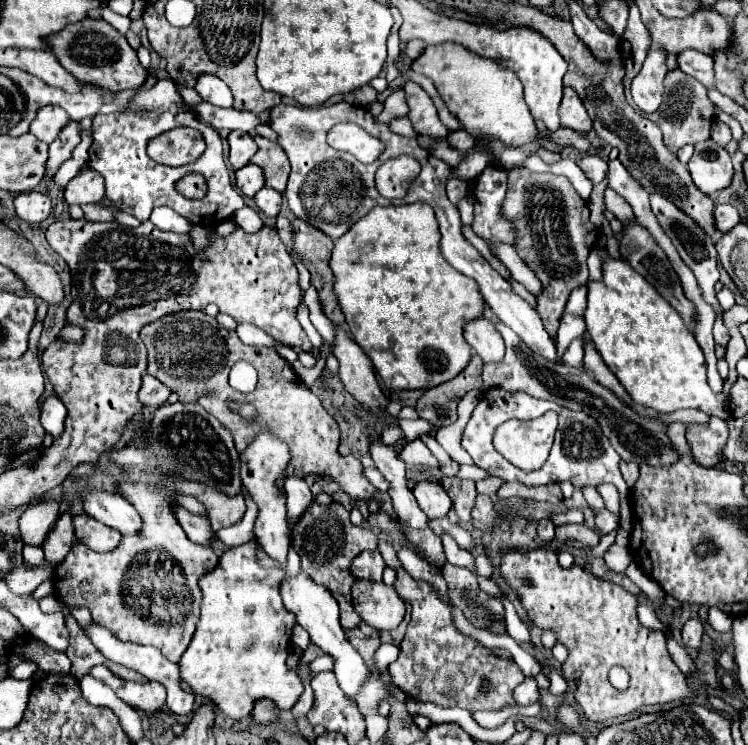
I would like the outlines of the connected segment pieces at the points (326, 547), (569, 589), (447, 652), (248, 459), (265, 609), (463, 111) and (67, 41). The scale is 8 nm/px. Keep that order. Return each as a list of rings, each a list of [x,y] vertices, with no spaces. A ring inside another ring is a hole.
[[[313,502],[305,510],[305,514],[299,518],[299,522],[293,526],[291,540],[293,540],[293,548],[301,556],[301,570],[313,582],[329,588],[329,592],[339,602],[341,626],[355,628],[361,622],[361,618],[353,610],[353,602],[351,602],[351,586],[355,582],[355,576],[351,574],[349,568],[351,568],[353,558],[359,556],[361,552],[377,550],[377,536],[371,530],[353,526],[349,520],[349,512],[341,504],[333,502],[329,506],[321,506],[317,502]]]
[[[503,548],[499,570],[521,600],[529,620],[541,630],[553,630],[557,642],[569,650],[561,672],[565,680],[577,684],[575,702],[587,720],[605,722],[649,704],[693,696],[695,686],[671,660],[663,632],[651,630],[637,620],[637,600],[623,586],[597,578],[577,564],[565,570],[557,564],[557,554],[543,548],[531,548],[531,552],[525,548]],[[525,580],[531,580],[533,586],[527,586]],[[615,664],[629,670],[631,682],[625,692],[617,692],[607,680],[607,672]]]
[[[397,566],[397,582],[393,586],[397,590],[397,594],[407,600],[411,604],[411,622],[407,626],[405,638],[399,644],[399,658],[389,666],[389,672],[393,676],[393,682],[413,700],[421,700],[421,702],[435,702],[439,706],[459,706],[465,708],[469,712],[477,712],[477,710],[497,710],[503,704],[513,704],[513,688],[525,680],[523,672],[519,670],[517,664],[511,662],[503,662],[495,656],[491,656],[491,652],[483,646],[479,646],[477,642],[461,636],[453,622],[451,622],[451,612],[449,606],[443,604],[437,594],[431,590],[429,584],[425,582],[417,582],[413,580],[407,572],[403,572]]]
[[[257,434],[255,442],[243,454],[239,454],[239,458],[241,458],[243,488],[253,496],[253,500],[259,506],[259,516],[255,522],[257,542],[269,558],[273,558],[279,564],[285,564],[291,546],[287,534],[287,508],[285,508],[285,496],[275,488],[275,480],[283,476],[283,470],[289,462],[289,450],[285,448],[285,442],[277,440],[277,436]]]
[[[247,542],[243,546],[227,550],[221,556],[215,570],[211,570],[205,578],[199,580],[203,592],[201,620],[197,624],[197,632],[189,648],[179,660],[179,670],[181,670],[181,678],[195,690],[195,694],[211,698],[229,718],[237,720],[255,712],[255,720],[259,722],[277,722],[277,716],[273,714],[275,704],[283,710],[291,710],[303,692],[301,678],[285,666],[287,646],[291,640],[291,628],[295,624],[295,616],[283,606],[279,594],[279,584],[283,576],[285,574],[279,568],[263,568],[257,560],[257,544]]]
[[[443,42],[437,46],[427,46],[423,54],[413,60],[411,70],[417,74],[423,74],[433,80],[439,96],[447,104],[449,112],[461,122],[463,130],[471,134],[473,138],[497,138],[505,142],[507,146],[523,146],[529,142],[537,142],[537,126],[533,122],[533,116],[523,98],[523,85],[519,82],[517,74],[503,66],[501,62],[493,58],[483,58],[471,52],[469,48],[463,48],[461,44],[453,42]]]
[[[85,18],[77,24],[69,24],[59,34],[47,38],[51,52],[61,62],[61,66],[71,72],[77,80],[95,84],[99,88],[119,92],[119,90],[135,90],[141,88],[149,76],[149,72],[137,60],[137,52],[129,46],[125,36],[121,36],[111,24],[105,20]]]

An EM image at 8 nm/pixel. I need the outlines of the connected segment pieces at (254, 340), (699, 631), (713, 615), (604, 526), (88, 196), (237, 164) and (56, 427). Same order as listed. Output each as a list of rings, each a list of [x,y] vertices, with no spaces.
[[[239,324],[237,326],[237,336],[241,338],[241,342],[245,344],[259,344],[259,346],[275,346],[275,340],[271,336],[267,336],[265,332],[257,330],[251,324]]]
[[[691,618],[691,620],[685,622],[681,634],[683,634],[685,644],[689,644],[691,648],[699,648],[701,636],[703,636],[703,624],[701,624],[697,618]]]
[[[709,608],[709,624],[713,626],[713,630],[717,630],[721,634],[731,632],[731,616],[725,616],[717,608]]]
[[[601,510],[595,514],[595,524],[597,524],[597,530],[601,534],[609,534],[619,526],[619,516],[611,514],[609,510]]]
[[[87,168],[83,174],[73,178],[65,188],[65,202],[67,204],[83,206],[83,204],[91,204],[91,202],[93,204],[101,202],[103,198],[105,198],[103,180],[91,168]]]
[[[231,132],[227,136],[229,140],[229,162],[235,170],[243,168],[245,164],[249,164],[251,156],[257,152],[257,144],[253,142],[253,138],[247,132]]]
[[[51,394],[43,400],[43,404],[41,404],[41,426],[45,428],[45,432],[49,432],[51,436],[59,436],[63,422],[65,422],[65,416],[67,416],[67,408],[57,394]]]

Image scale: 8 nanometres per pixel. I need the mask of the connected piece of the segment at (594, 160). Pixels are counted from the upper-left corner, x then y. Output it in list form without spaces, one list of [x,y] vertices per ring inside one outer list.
[[[583,156],[577,160],[577,164],[593,184],[599,184],[607,174],[607,162],[599,156]]]

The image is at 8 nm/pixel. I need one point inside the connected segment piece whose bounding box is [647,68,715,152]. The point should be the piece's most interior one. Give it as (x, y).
(685, 117)

